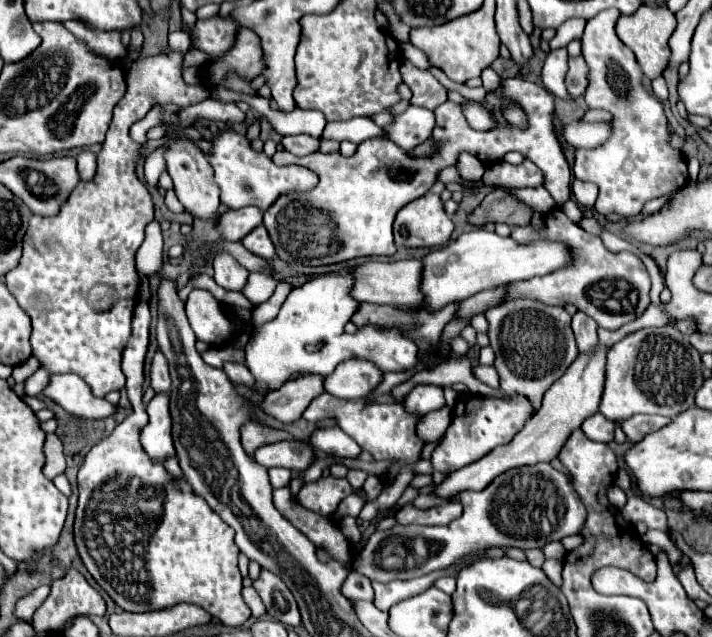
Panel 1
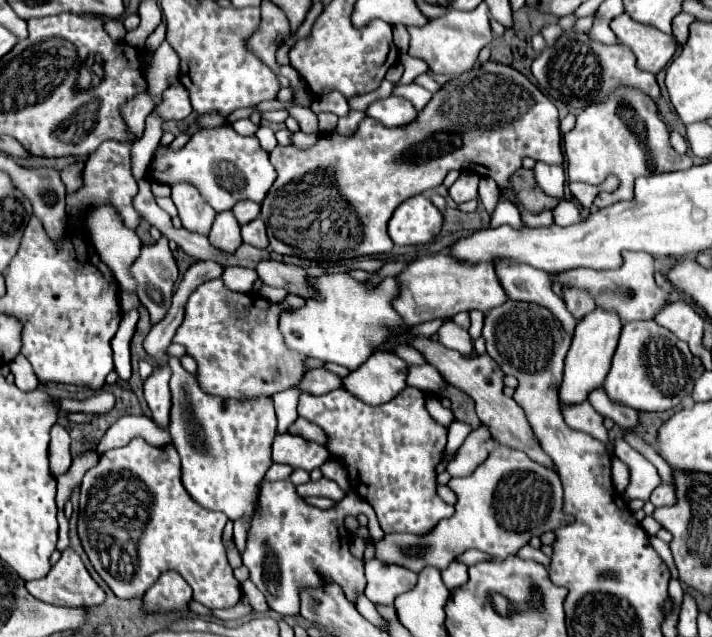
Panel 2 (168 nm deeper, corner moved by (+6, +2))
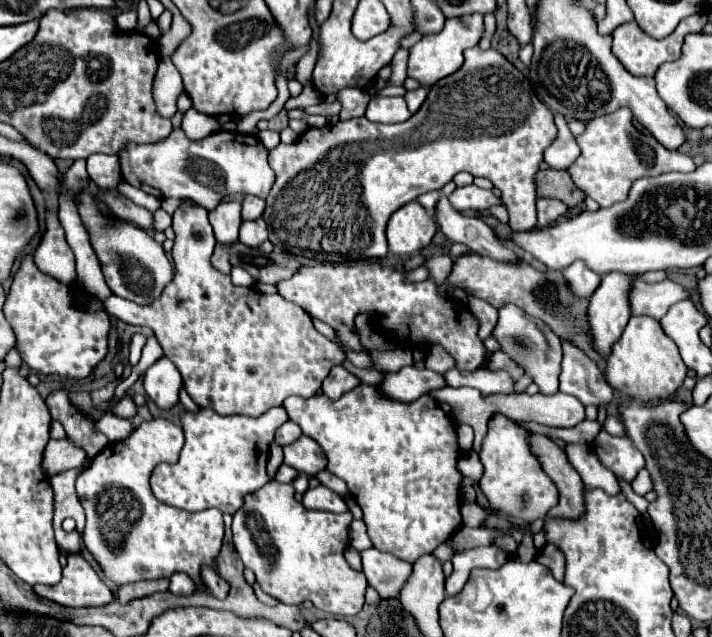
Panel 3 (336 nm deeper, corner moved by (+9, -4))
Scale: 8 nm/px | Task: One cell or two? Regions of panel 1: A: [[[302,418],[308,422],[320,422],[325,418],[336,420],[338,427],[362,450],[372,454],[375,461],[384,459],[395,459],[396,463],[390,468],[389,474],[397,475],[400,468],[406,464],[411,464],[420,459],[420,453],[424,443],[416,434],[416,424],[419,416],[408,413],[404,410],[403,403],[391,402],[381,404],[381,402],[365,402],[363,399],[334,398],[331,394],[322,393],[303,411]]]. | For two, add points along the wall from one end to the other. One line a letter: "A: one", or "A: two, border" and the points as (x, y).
A: one

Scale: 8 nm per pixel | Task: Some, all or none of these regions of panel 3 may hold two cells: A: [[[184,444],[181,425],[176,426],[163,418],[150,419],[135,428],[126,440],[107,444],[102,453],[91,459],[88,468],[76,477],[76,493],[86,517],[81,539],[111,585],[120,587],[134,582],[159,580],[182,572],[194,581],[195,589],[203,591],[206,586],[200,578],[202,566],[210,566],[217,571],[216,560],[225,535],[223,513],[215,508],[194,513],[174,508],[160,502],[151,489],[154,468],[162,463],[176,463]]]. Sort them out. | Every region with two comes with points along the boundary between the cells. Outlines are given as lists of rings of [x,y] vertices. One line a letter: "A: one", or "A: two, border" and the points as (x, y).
A: one

